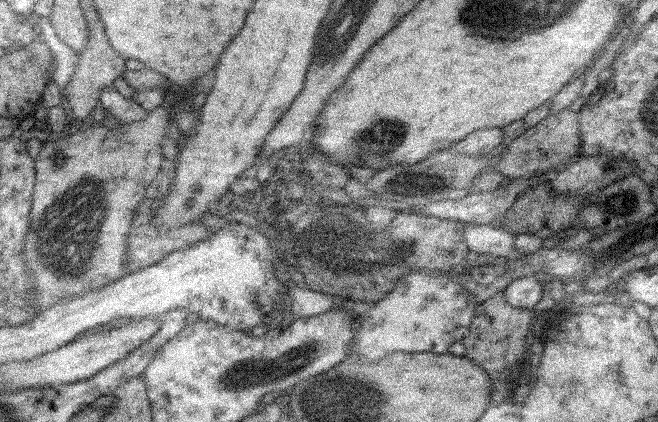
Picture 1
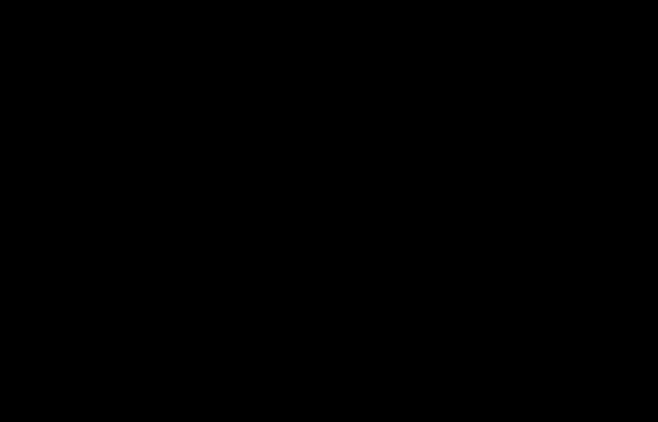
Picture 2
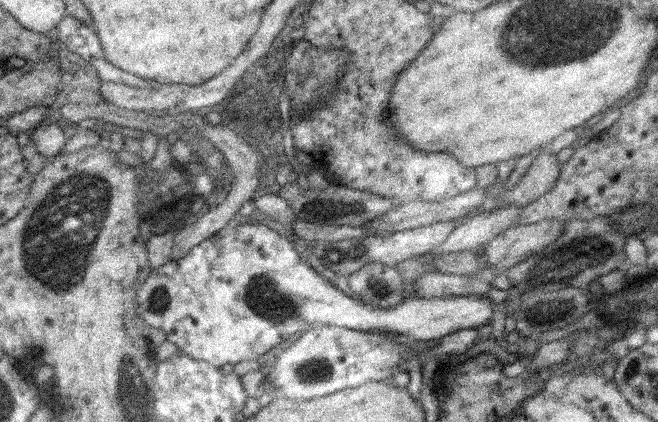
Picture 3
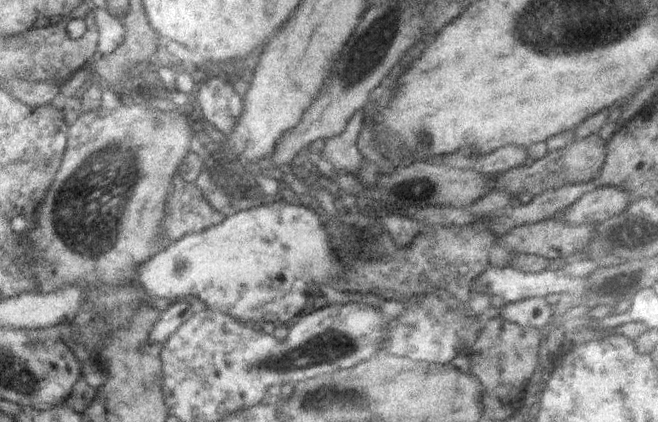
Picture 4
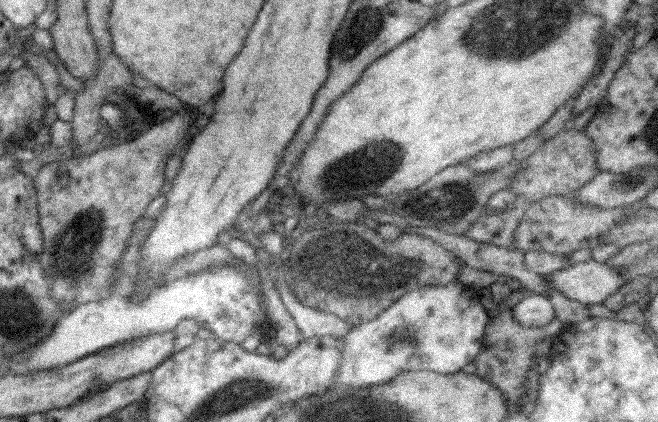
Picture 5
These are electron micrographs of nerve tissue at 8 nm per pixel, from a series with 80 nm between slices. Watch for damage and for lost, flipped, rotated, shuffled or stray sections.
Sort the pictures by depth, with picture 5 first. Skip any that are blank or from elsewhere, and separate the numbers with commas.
5, 1, 4, 3

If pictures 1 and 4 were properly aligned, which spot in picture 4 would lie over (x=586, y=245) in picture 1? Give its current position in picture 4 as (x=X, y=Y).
(x=603, y=270)

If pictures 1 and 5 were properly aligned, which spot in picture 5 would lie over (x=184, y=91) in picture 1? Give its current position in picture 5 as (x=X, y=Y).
(x=190, y=110)

